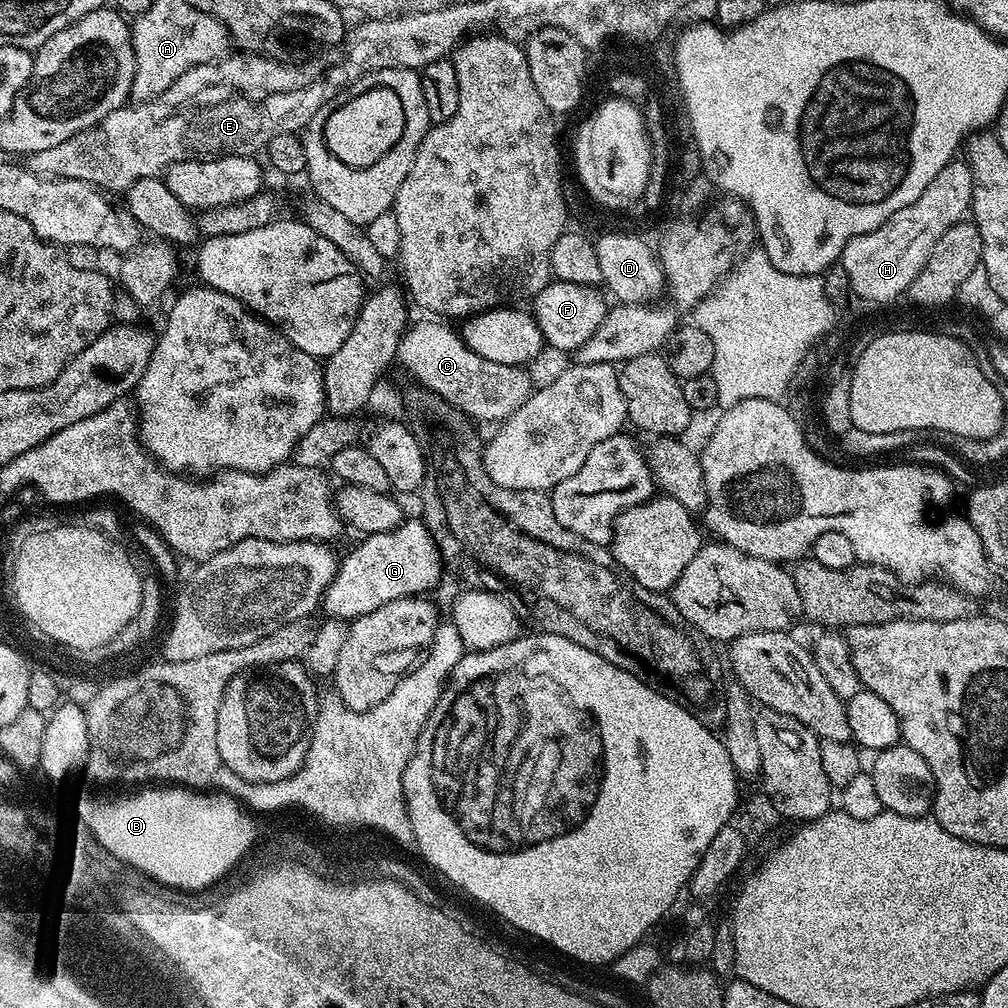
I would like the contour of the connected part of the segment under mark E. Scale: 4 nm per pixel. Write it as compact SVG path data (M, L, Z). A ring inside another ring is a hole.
M220 59L213 60L211 64L203 64L202 66L194 66L190 70L186 70L186 74L182 74L182 78L178 78L174 82L174 86L170 86L166 90L162 90L162 94L158 94L158 98L153 100L142 100L139 102L129 103L127 106L114 110L110 114L106 114L106 118L102 118L102 122L98 122L94 126L90 126L86 130L82 130L78 134L74 134L74 138L66 138L66 142L62 142L59 146L50 146L50 150L38 150L34 155L27 157L26 167L29 172L33 172L35 176L47 178L50 180L81 180L87 184L92 184L95 188L103 190L105 193L113 194L119 192L124 194L128 188L134 186L139 179L150 178L151 176L159 177L168 171L170 166L174 166L183 160L215 160L218 156L250 156L255 157L256 151L267 149L270 142L270 134L276 130L276 126L282 124L282 118L278 116L278 112L274 112L272 104L262 104L258 110L252 108L252 98L244 98L244 84L236 84L234 80L230 80L230 76L224 78Z

